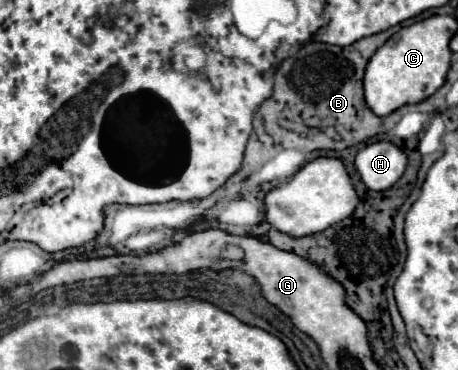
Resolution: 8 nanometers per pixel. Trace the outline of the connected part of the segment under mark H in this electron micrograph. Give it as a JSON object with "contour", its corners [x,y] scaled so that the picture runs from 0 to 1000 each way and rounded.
{"contour":[[[814,384],[775,422],[775,454],[788,492],[823,519],[854,508],[880,476],[884,449],[884,411],[854,384]]]}

